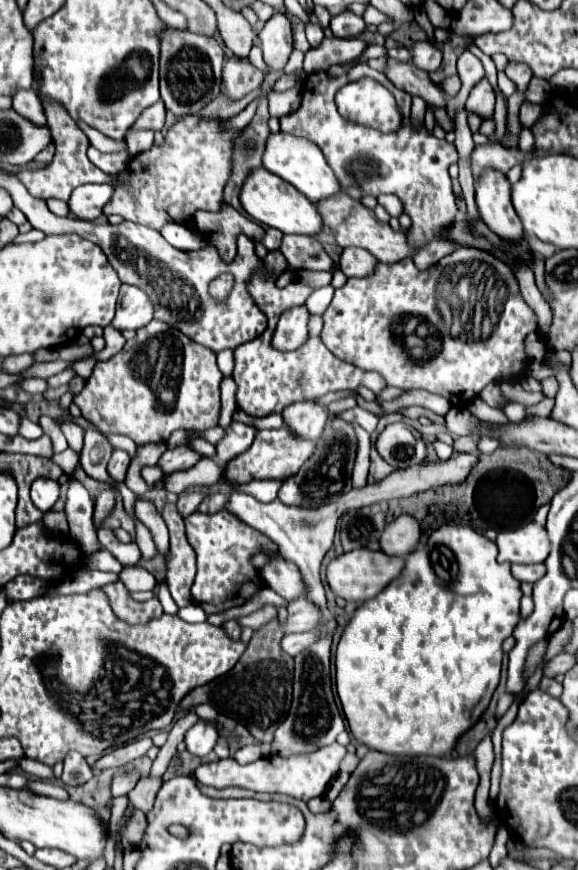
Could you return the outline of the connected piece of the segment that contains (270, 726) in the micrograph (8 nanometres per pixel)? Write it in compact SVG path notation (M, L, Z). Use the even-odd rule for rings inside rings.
M277 619L269 621L261 629L253 631L249 647L243 653L243 657L237 661L237 665L229 673L189 691L181 699L181 709L189 711L201 703L209 703L221 715L227 715L227 717L235 719L237 723L245 725L259 743L269 743L273 739L273 731L281 725L281 721L285 719L289 705L291 705L293 657L289 657L287 653L281 651L281 647L279 647L281 637L283 637L283 633L279 629Z

